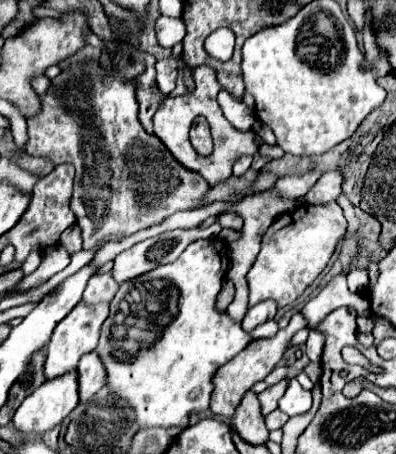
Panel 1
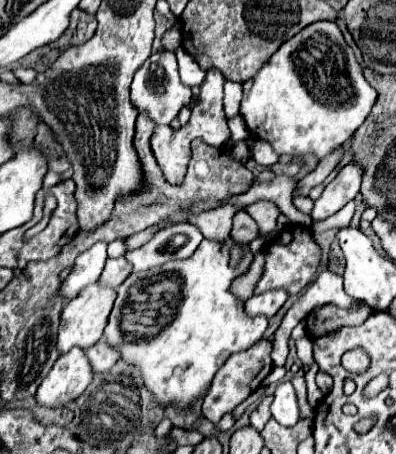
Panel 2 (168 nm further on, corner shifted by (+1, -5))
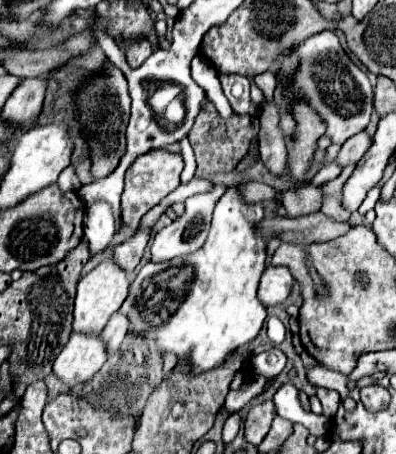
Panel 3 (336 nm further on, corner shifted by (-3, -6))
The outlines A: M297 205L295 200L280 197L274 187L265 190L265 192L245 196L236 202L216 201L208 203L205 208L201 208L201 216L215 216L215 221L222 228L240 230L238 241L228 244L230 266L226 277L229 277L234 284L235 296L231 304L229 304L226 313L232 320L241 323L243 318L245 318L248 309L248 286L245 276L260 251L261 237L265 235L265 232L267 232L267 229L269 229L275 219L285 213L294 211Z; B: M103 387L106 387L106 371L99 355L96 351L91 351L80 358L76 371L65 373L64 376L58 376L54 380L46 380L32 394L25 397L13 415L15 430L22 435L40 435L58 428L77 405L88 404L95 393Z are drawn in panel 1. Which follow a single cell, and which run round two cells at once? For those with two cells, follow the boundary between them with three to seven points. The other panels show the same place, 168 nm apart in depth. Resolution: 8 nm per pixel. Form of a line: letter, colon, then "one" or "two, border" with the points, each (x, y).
A: two, border (215, 217), (221, 212), (234, 211), (243, 220), (240, 229)
B: two, border (76, 371), (77, 388), (78, 404)

